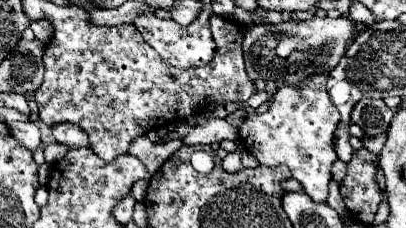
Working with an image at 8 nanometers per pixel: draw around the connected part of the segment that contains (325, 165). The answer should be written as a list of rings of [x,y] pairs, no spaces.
[[[327,73],[312,74],[298,86],[280,84],[270,108],[262,114],[250,112],[240,126],[240,140],[244,148],[268,168],[288,166],[294,180],[298,180],[304,192],[314,202],[326,202],[328,182],[332,178],[330,168],[338,160],[334,152],[334,130],[340,122],[340,114],[328,97]]]

